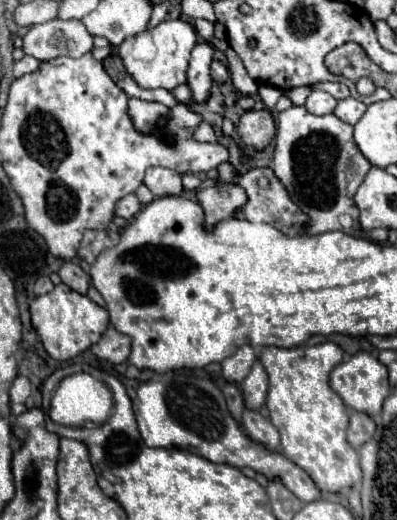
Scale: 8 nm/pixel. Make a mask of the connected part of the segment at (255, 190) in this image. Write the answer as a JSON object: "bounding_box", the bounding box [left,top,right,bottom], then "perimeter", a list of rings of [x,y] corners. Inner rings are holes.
{"bounding_box":[216,163,308,237],"perimeter":[[[222,163],[222,165],[218,165],[216,169],[218,169],[218,173],[220,173],[218,181],[238,183],[238,185],[242,185],[242,187],[246,189],[246,193],[248,193],[248,203],[246,203],[246,207],[244,207],[244,209],[240,209],[240,211],[236,213],[236,217],[242,217],[242,219],[248,219],[248,221],[262,221],[262,223],[270,223],[270,225],[278,227],[282,233],[292,235],[292,237],[294,237],[294,235],[302,235],[302,225],[308,221],[308,217],[306,217],[306,215],[298,209],[298,205],[296,205],[296,203],[292,203],[292,201],[290,201],[290,197],[288,197],[286,189],[284,189],[284,187],[282,187],[282,183],[276,179],[276,175],[272,173],[272,169],[270,169],[270,167],[266,167],[266,169],[252,169],[252,171],[248,171],[248,173],[246,173],[246,175],[242,175],[242,177],[238,177],[238,175],[234,173],[234,169],[232,169],[232,165],[230,165],[230,163]],[[260,177],[266,177],[266,179],[270,181],[266,189],[258,185],[258,179],[260,179]]]}

